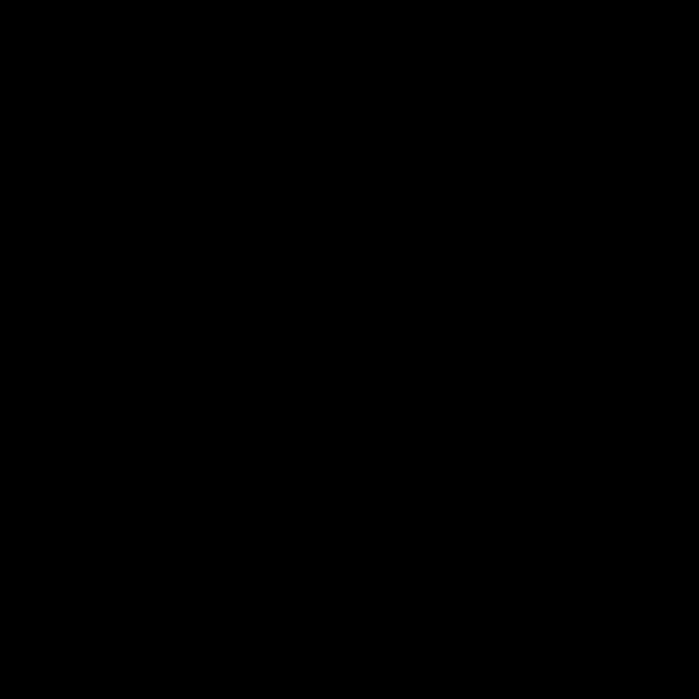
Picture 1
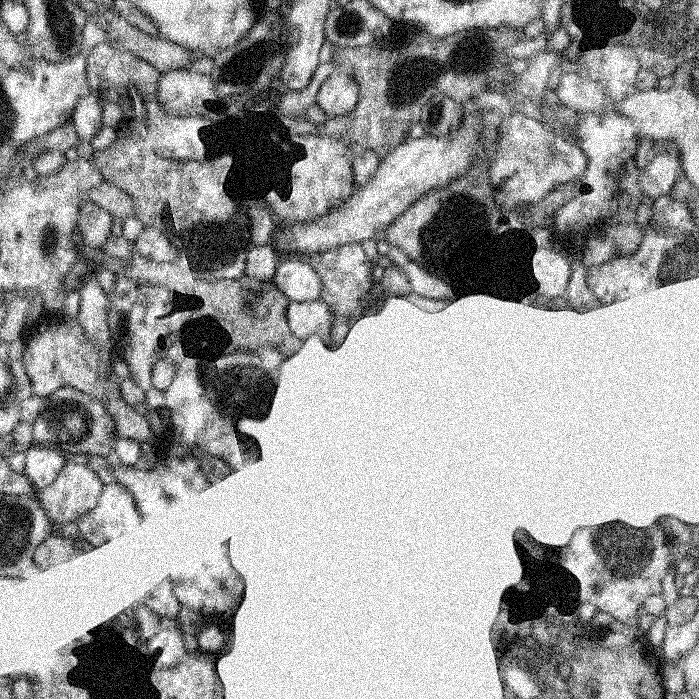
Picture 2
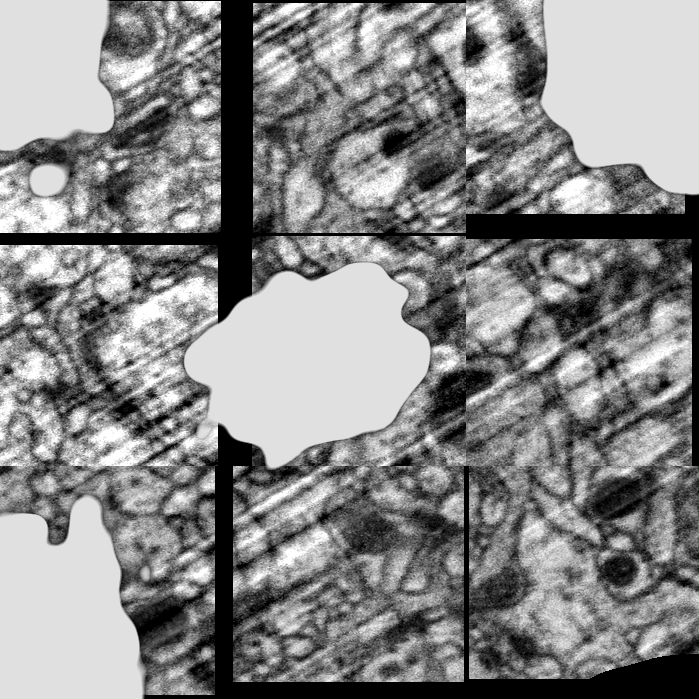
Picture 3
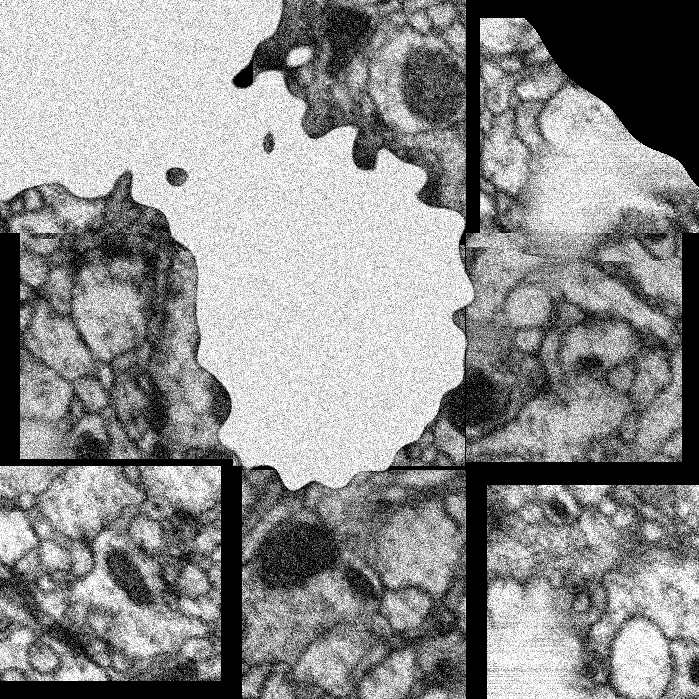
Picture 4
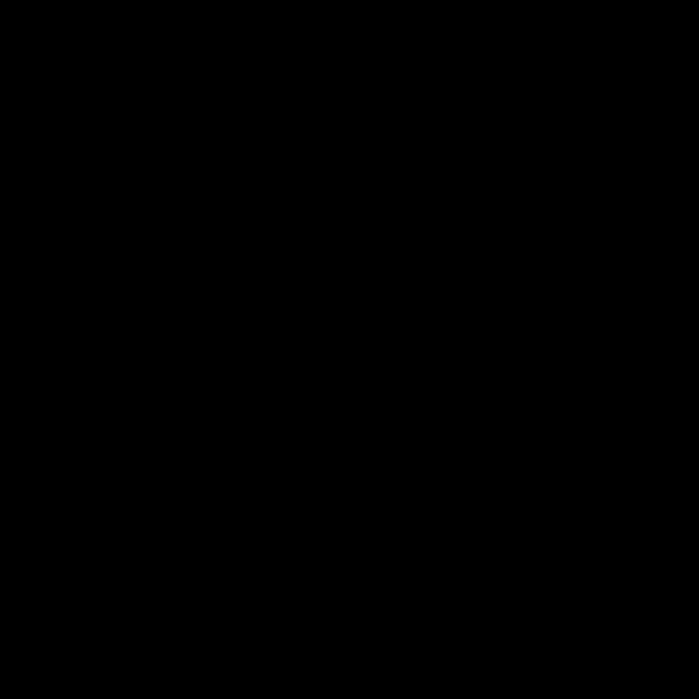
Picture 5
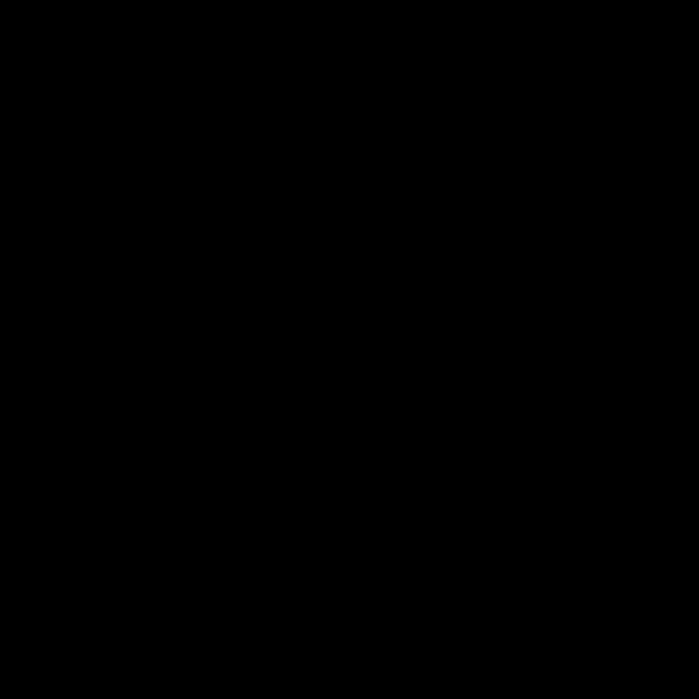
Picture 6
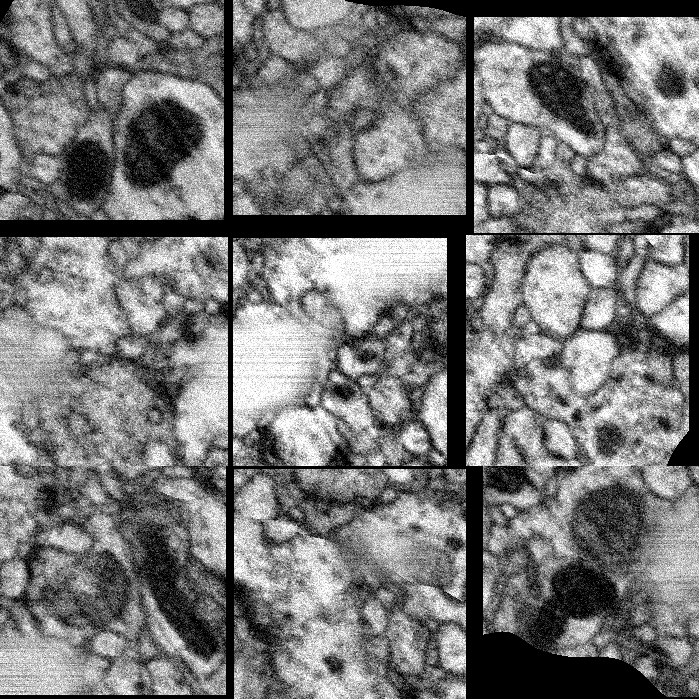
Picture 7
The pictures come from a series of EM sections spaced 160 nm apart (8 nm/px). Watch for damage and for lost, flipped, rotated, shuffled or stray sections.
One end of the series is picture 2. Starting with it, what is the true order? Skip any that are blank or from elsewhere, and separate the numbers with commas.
2, 4, 3, 7

